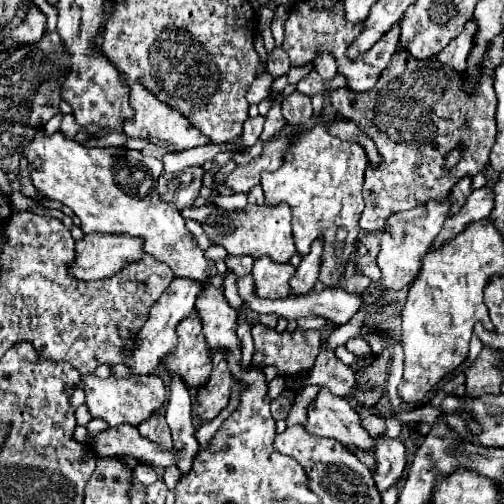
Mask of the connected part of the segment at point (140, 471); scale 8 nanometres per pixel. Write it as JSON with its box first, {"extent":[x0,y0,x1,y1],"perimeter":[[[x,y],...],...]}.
{"extent":[134,465,158,485],"perimeter":[[[136,465],[134,467],[134,477],[138,481],[142,481],[144,485],[150,485],[150,483],[154,483],[158,479],[158,473],[156,473],[156,469],[152,465]]]}

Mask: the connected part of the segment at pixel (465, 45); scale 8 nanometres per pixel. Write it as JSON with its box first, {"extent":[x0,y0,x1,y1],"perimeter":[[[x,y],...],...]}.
{"extent":[436,19,476,73],"perimeter":[[[470,19],[470,21],[466,23],[464,31],[462,31],[452,43],[448,43],[448,45],[436,55],[436,59],[438,59],[440,63],[446,63],[446,65],[454,67],[456,71],[464,73],[466,67],[468,67],[468,63],[466,63],[466,61],[468,61],[468,55],[470,55],[472,45],[474,45],[474,35],[476,35],[476,21]]]}

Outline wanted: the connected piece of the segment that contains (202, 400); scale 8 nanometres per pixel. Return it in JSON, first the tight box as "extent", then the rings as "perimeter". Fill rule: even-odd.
{"extent":[194,351,232,423],"perimeter":[[[214,351],[210,355],[212,359],[212,375],[206,385],[202,385],[196,393],[196,411],[194,419],[198,423],[212,421],[230,399],[230,387],[232,387],[232,373],[228,371],[228,365],[224,361],[224,351]]]}

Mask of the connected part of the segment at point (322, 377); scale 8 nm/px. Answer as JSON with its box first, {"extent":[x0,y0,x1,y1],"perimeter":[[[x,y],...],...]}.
{"extent":[304,351,356,397],"perimeter":[[[322,351],[316,357],[316,363],[304,381],[304,385],[318,385],[328,387],[332,395],[346,397],[356,391],[356,379],[348,365],[344,365],[334,351]]]}

